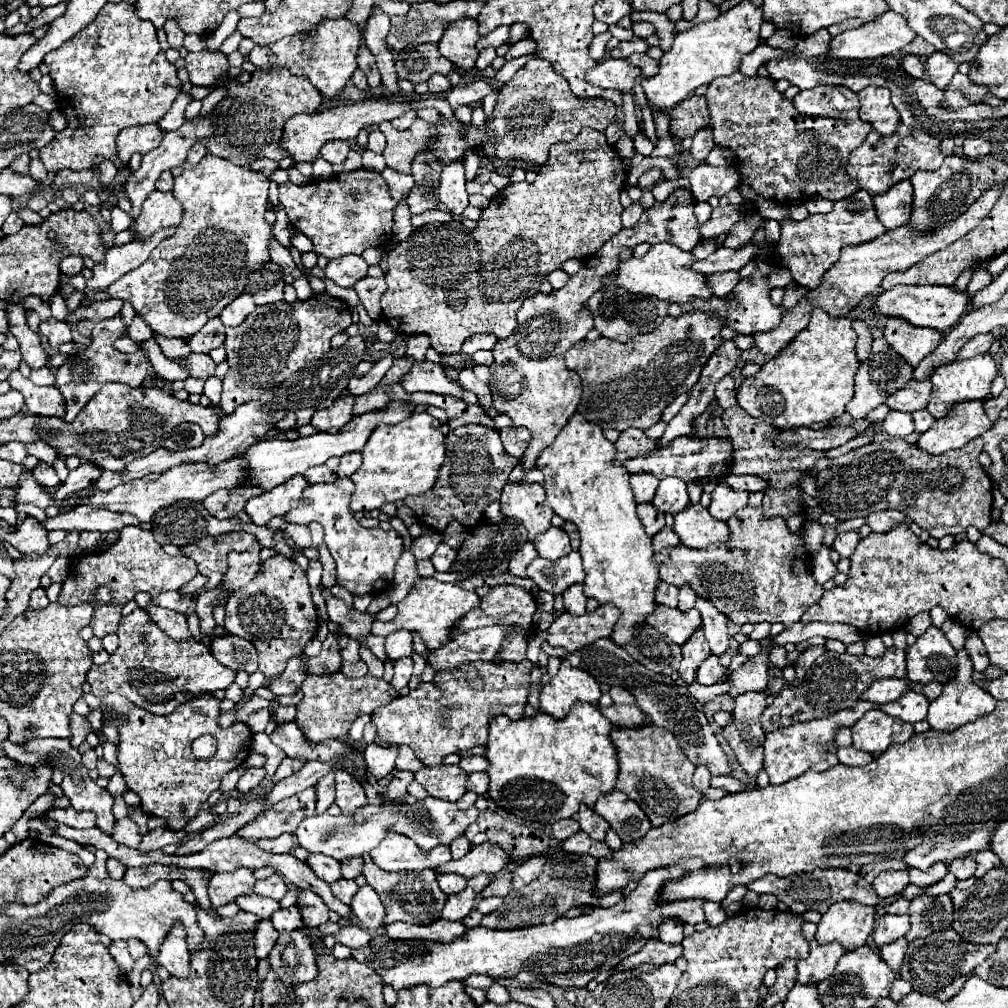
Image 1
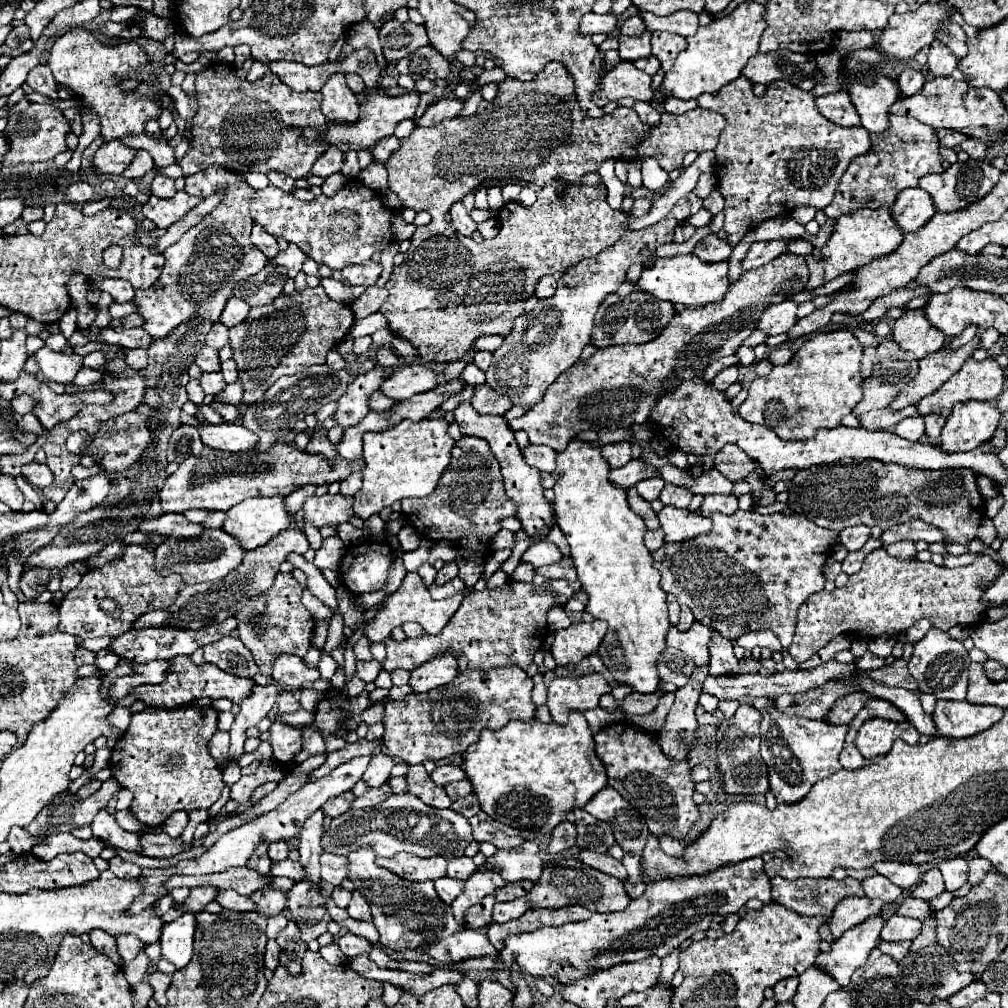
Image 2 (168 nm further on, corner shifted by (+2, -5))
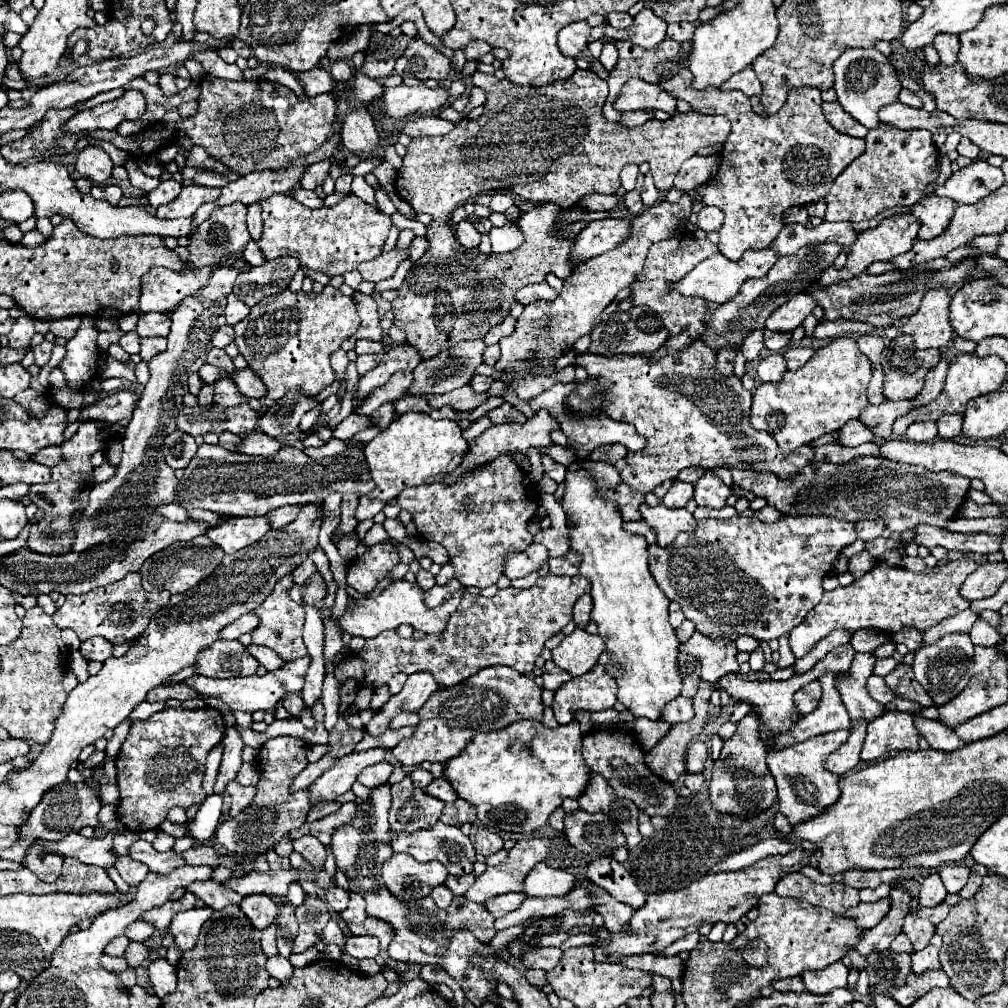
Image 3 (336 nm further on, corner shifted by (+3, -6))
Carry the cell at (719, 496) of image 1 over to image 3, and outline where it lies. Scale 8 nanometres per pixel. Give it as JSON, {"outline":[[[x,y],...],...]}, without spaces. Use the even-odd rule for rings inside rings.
{"outline":[[[705,471],[705,475],[695,483],[695,495],[693,495],[693,499],[697,501],[699,507],[721,509],[721,507],[725,507],[729,495],[731,495],[731,487],[725,485],[711,471]]]}

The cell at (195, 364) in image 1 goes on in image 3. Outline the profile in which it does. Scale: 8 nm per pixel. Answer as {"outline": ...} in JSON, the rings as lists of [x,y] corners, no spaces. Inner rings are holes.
{"outline":[[[217,379],[213,383],[213,403],[223,405],[223,407],[235,407],[243,403],[243,397],[229,379]]]}

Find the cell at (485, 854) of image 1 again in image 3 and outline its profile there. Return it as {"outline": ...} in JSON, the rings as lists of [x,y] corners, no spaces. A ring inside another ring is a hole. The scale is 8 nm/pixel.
{"outline":[[[537,863],[523,881],[523,891],[531,897],[565,895],[573,889],[575,877],[563,869],[553,869],[545,863]]]}

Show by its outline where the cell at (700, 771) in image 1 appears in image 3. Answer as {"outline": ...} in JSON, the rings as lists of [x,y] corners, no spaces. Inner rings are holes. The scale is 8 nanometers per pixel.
{"outline":[[[701,741],[691,743],[687,749],[687,773],[701,773],[707,759],[709,759],[707,745]]]}

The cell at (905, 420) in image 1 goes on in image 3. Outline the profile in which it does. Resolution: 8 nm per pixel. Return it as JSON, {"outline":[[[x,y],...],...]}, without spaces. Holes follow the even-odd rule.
{"outline":[[[917,421],[917,423],[911,423],[907,427],[905,437],[909,441],[917,441],[917,443],[933,441],[937,437],[937,425],[933,421]]]}

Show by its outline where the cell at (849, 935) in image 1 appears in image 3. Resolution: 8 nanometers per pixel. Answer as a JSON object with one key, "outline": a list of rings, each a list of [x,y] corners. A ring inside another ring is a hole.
{"outline":[[[879,899],[875,903],[859,903],[851,907],[845,915],[851,917],[859,929],[867,929],[875,927],[887,911],[889,911],[889,899]]]}

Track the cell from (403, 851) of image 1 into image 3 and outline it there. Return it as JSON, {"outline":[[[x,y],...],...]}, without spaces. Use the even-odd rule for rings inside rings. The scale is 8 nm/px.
{"outline":[[[405,853],[391,855],[391,859],[383,863],[381,871],[381,877],[389,891],[403,899],[421,899],[429,895],[437,885],[441,885],[447,877],[447,871],[441,863],[421,863]]]}

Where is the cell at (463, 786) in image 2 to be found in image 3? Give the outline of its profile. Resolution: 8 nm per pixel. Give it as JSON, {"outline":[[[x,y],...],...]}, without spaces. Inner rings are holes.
{"outline":[[[445,777],[435,779],[435,781],[433,781],[431,785],[427,785],[423,791],[425,791],[425,793],[429,793],[429,795],[433,795],[433,797],[437,797],[437,799],[441,799],[441,801],[445,801],[445,803],[449,803],[449,801],[455,801],[455,799],[457,799],[455,789],[451,787],[451,783],[447,783],[447,779],[445,779]]]}

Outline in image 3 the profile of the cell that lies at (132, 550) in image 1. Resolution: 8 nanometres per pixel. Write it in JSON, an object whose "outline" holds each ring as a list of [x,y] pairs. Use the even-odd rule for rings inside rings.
{"outline":[[[131,573],[109,587],[93,589],[85,595],[67,595],[65,603],[55,611],[53,621],[59,629],[63,627],[73,629],[81,641],[101,635],[109,639],[113,645],[125,643],[125,641],[137,639],[145,631],[149,619],[167,605],[169,597],[171,597],[169,591],[161,591],[161,593],[143,591],[141,573]],[[115,603],[121,603],[121,605],[115,605]]]}

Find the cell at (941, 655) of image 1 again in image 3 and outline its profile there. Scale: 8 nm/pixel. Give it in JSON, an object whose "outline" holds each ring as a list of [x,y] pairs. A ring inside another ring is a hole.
{"outline":[[[951,633],[931,645],[923,645],[921,649],[917,649],[913,659],[913,671],[921,687],[929,691],[929,697],[937,705],[949,703],[965,689],[969,675],[973,675],[973,643],[969,639],[969,633]]]}

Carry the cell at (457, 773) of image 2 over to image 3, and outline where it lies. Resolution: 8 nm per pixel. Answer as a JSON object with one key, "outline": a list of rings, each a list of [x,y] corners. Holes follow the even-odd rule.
{"outline":[[[417,767],[417,769],[411,771],[411,779],[413,779],[413,783],[417,787],[427,787],[433,781],[433,773],[431,771],[423,771],[421,767]]]}

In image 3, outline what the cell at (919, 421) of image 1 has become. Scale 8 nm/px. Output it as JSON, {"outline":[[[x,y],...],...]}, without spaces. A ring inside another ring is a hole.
{"outline":[[[941,415],[937,419],[939,439],[953,439],[961,431],[961,415]]]}

